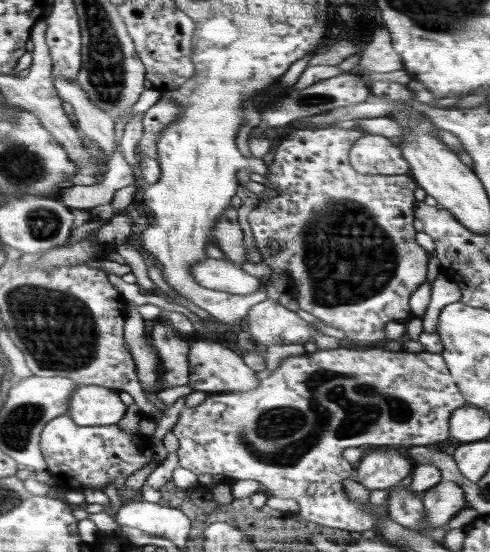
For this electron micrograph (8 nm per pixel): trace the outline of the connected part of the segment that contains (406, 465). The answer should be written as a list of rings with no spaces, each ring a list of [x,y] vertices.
[[[378,448],[372,454],[364,456],[354,468],[357,477],[354,480],[366,489],[388,489],[408,478],[415,463],[403,452],[392,448]]]

